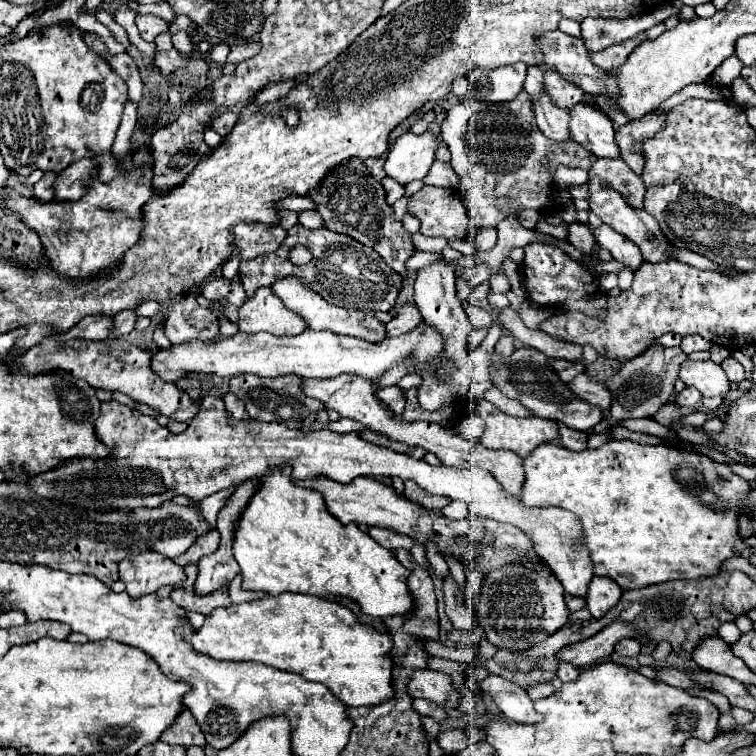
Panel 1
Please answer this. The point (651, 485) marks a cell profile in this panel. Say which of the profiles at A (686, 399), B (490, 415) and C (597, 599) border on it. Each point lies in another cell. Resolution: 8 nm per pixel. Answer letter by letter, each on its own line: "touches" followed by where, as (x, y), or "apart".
A: apart
B: touches (538, 446)
C: touches (611, 579)

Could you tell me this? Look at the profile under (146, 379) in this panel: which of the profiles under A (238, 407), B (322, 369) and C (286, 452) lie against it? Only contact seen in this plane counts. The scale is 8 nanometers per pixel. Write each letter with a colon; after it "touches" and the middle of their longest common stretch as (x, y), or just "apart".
A: apart
B: touches (157, 373)
C: touches (196, 412)

